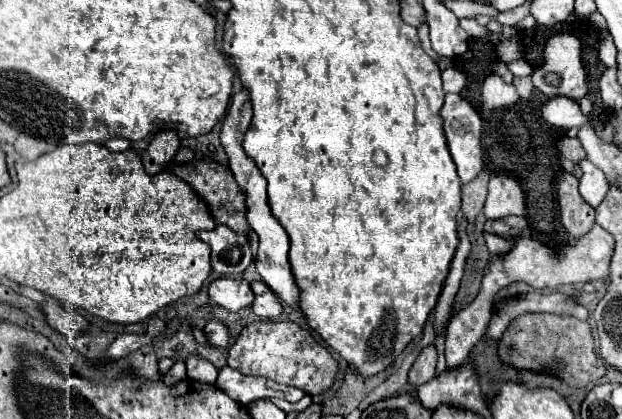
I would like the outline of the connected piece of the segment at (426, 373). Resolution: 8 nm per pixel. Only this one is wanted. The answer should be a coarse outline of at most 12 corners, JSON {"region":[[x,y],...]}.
{"region":[[436,347],[414,361],[408,383],[418,389],[434,377]]}

